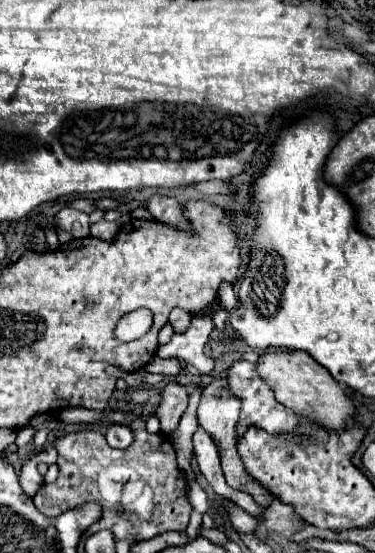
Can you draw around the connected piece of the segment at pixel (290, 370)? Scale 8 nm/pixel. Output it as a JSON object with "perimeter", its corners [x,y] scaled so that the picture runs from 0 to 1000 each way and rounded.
{"perimeter":[[[704,635],[683,656],[683,671],[725,700],[736,722],[763,732],[763,740],[816,750],[843,765],[864,765],[880,779],[917,776],[917,761],[944,750],[944,732],[917,714],[901,689],[891,689],[880,671],[853,664],[816,635]]]}

